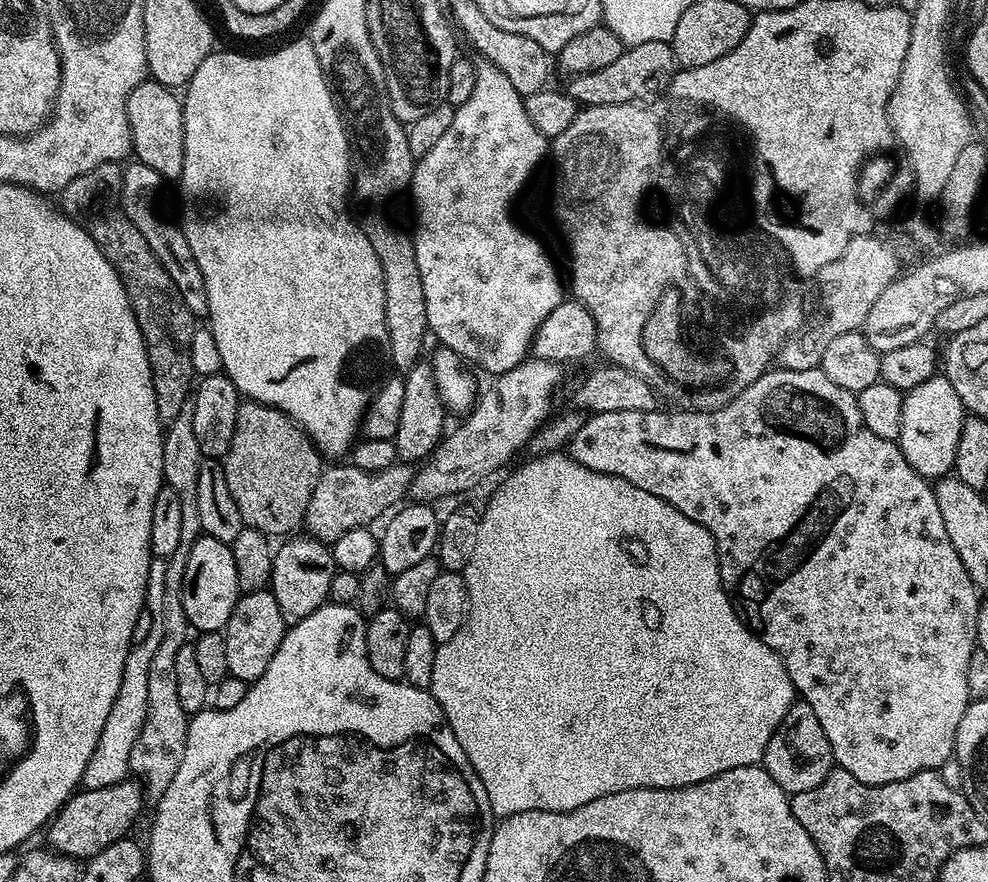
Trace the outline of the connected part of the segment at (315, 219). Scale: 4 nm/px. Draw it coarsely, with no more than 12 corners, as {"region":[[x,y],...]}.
{"region":[[311,39],[183,89],[223,373],[345,455],[388,340]]}

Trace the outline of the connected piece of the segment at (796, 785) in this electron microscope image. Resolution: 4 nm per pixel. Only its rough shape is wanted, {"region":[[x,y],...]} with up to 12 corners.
{"region":[[797,699],[762,767],[789,794],[814,790],[834,767],[826,730]]}

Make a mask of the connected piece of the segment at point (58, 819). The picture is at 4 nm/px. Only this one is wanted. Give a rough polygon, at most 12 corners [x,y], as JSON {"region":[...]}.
{"region":[[139,779],[84,788],[46,844],[86,862],[125,839],[144,808]]}

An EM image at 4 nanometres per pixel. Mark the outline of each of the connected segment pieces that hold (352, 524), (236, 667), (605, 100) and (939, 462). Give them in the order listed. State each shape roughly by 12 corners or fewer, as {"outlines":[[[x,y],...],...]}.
{"outlines":[[[325,467],[304,515],[325,542],[375,525],[408,496],[414,471]],[[271,590],[243,593],[223,631],[228,674],[262,678],[282,646]],[[669,41],[625,47],[571,77],[580,106],[652,102],[678,65]],[[942,374],[904,393],[898,443],[935,482],[953,471],[965,415]]]}

